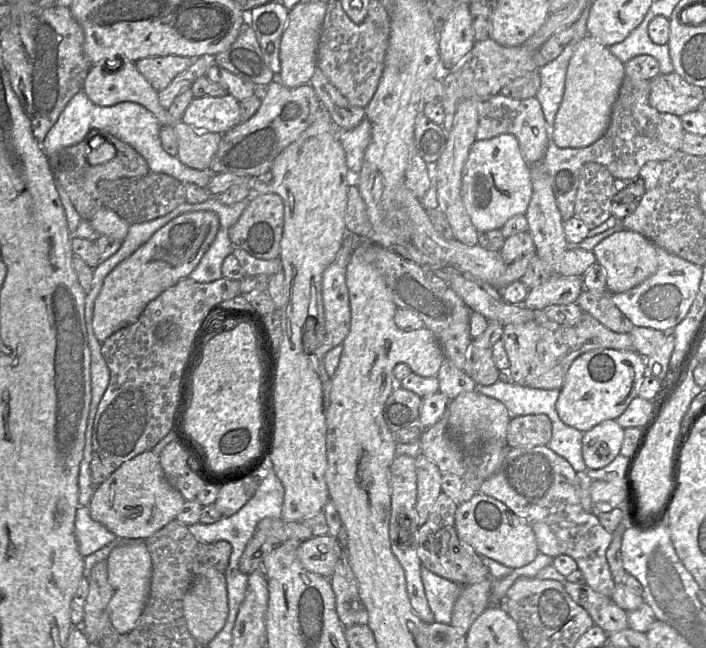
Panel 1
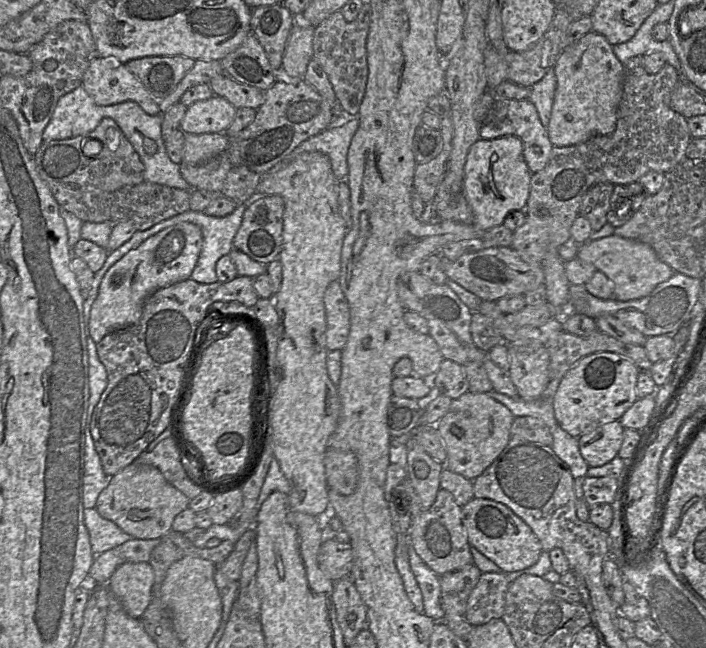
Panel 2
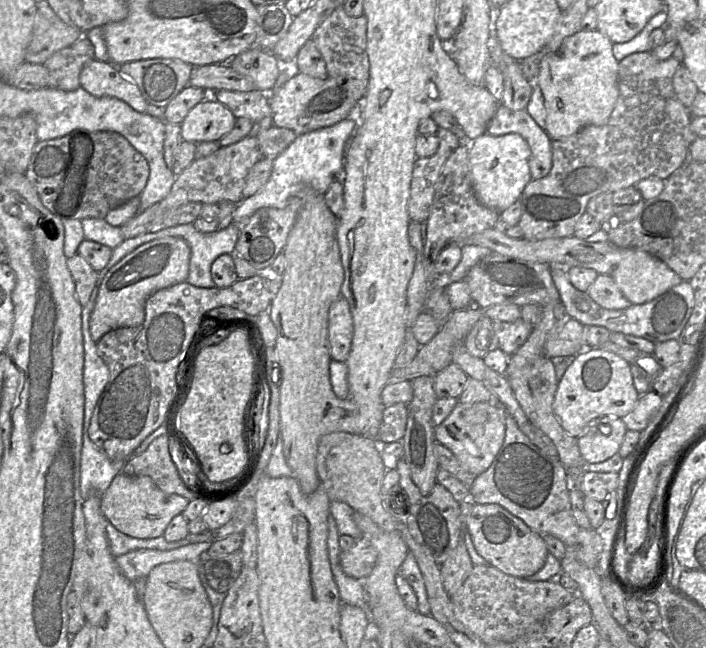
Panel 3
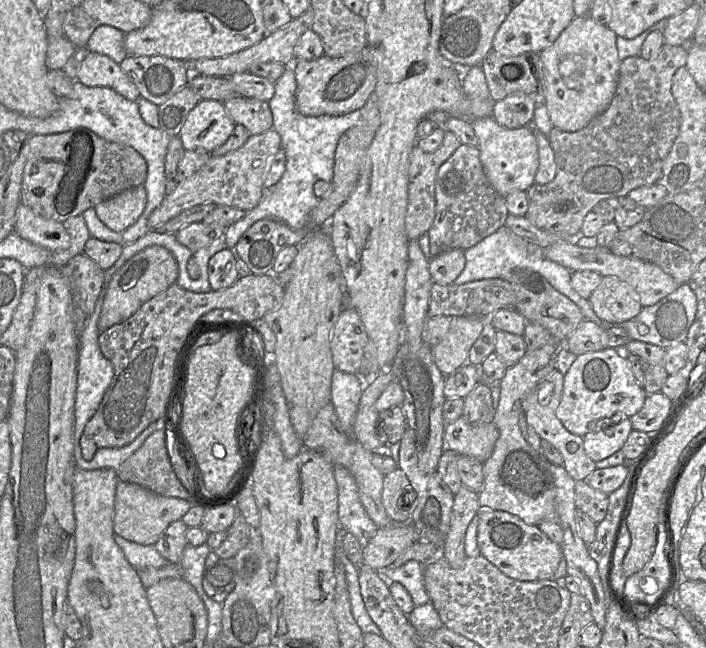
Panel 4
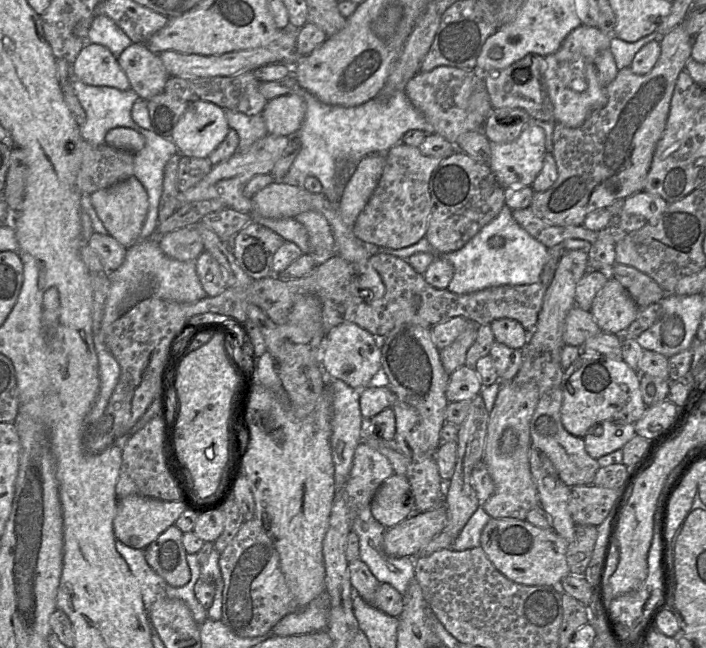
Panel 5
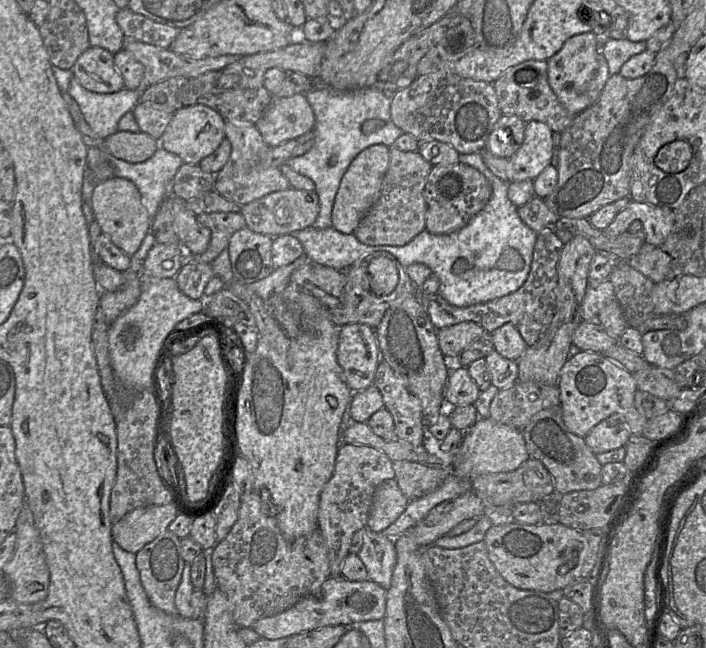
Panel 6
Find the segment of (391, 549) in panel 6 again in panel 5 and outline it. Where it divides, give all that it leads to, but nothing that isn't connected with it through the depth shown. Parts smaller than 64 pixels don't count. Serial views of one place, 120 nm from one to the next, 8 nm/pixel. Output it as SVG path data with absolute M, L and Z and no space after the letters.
M370 507L357 512L352 524L352 531L359 537L360 559L380 583L388 583L404 595L415 581L414 558L385 554L383 540L386 529L373 517Z

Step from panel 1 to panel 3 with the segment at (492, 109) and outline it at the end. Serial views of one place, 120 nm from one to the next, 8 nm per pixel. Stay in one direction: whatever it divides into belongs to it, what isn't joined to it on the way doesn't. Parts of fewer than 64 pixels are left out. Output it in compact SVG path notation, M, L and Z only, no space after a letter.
M499 104L487 125L486 133L492 136L508 133L521 135L527 141L531 151L529 166L532 179L540 179L549 174L552 168L552 139L526 109L513 111Z

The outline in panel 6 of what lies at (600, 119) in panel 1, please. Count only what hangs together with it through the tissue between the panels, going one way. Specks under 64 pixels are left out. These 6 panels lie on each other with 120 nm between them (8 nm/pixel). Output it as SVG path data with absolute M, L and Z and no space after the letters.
M592 32L574 35L547 61L549 85L563 107L573 116L598 101L610 77L608 63L601 53L603 41Z

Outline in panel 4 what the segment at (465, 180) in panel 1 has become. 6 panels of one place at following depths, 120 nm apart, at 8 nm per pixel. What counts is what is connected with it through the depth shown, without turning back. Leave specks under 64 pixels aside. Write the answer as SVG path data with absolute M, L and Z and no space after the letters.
M491 116L469 122L478 139L481 164L494 189L504 198L513 191L527 191L535 183L539 167L538 145L531 125L507 129Z

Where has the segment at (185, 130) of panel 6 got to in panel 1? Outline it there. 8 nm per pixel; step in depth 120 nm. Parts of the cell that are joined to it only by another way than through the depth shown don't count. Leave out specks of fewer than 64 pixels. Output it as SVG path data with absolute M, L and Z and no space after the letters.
M229 94L194 98L181 121L196 131L223 135L241 123L239 101Z

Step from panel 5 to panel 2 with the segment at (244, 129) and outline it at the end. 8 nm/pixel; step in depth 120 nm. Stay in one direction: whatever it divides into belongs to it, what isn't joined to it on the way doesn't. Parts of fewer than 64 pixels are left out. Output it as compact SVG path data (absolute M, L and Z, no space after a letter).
M226 74L212 79L209 86L215 96L225 98L236 109L253 108L257 110L265 100L265 91L236 82Z

